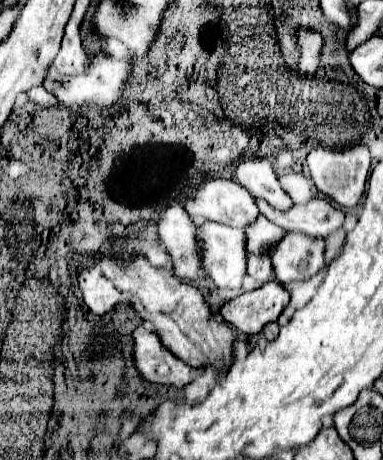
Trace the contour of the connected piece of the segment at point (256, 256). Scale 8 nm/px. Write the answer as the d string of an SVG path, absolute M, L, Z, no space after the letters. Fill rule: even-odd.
M259 216L253 226L245 228L247 234L247 274L253 276L257 282L267 282L273 278L273 264L269 260L269 248L281 240L281 236L287 234L287 230L281 230L277 224L267 220L265 216Z

